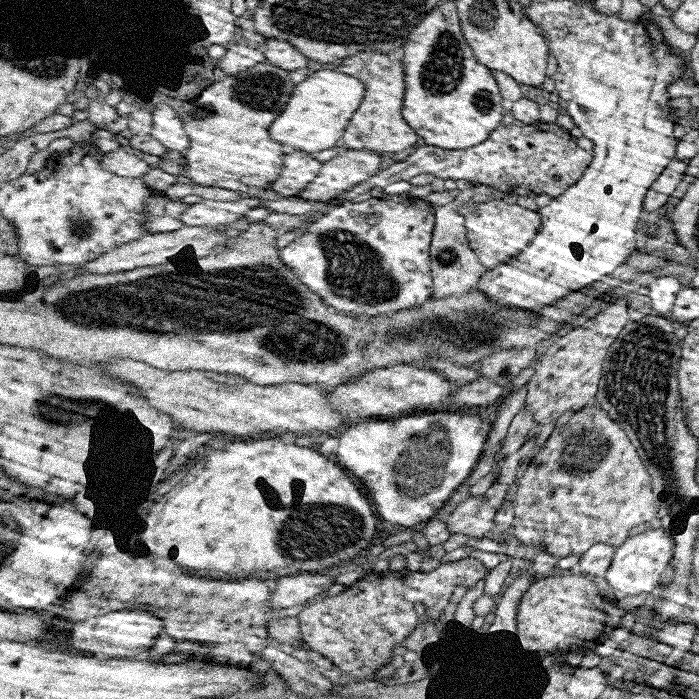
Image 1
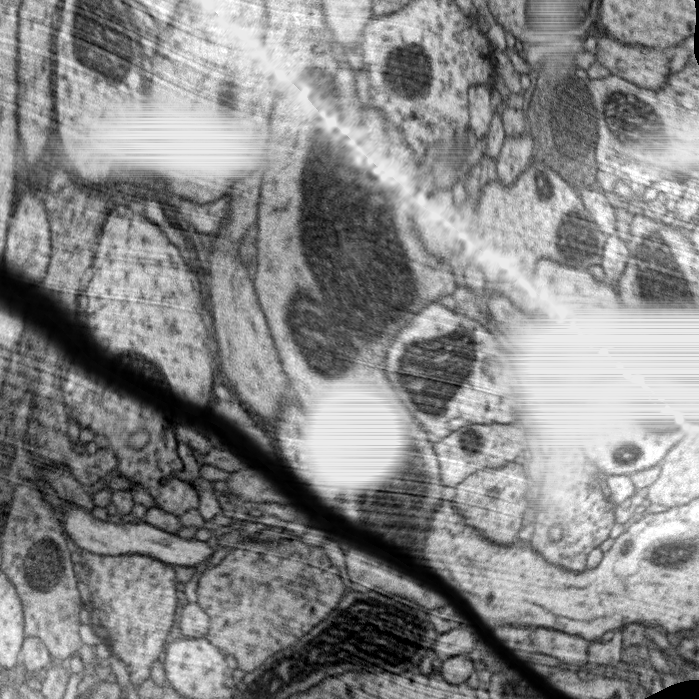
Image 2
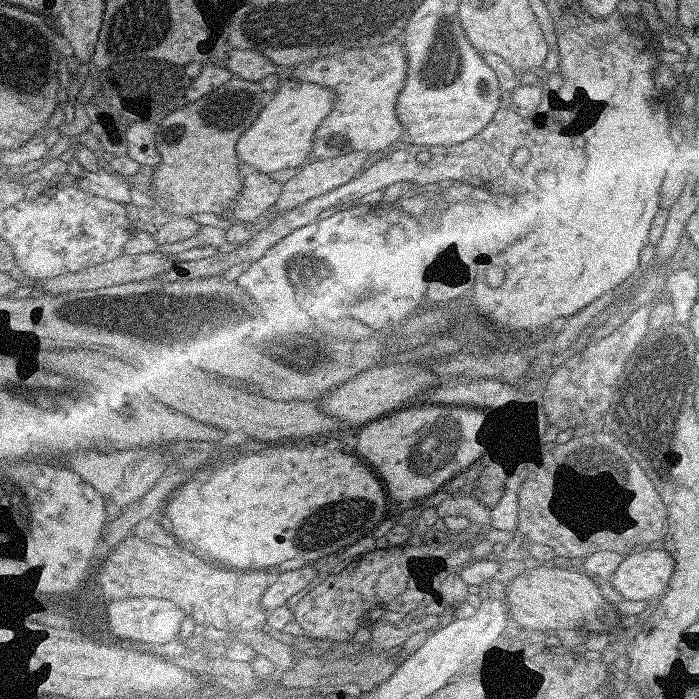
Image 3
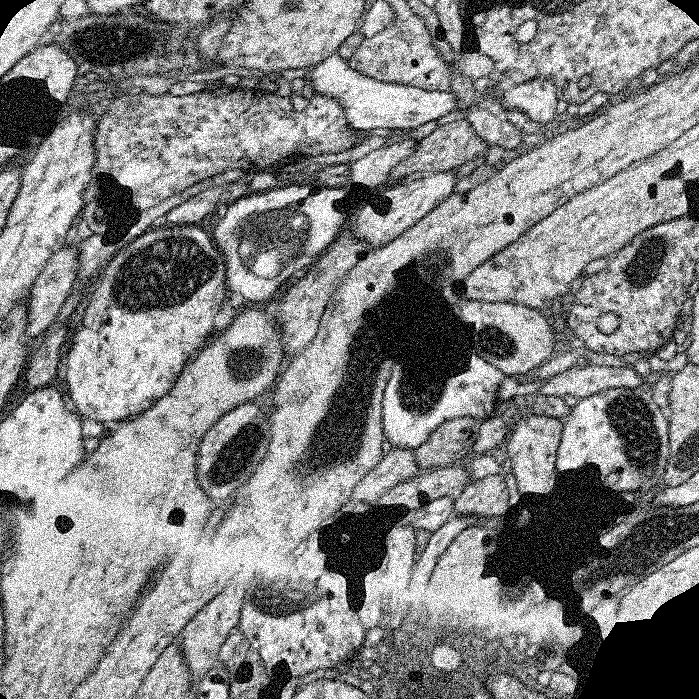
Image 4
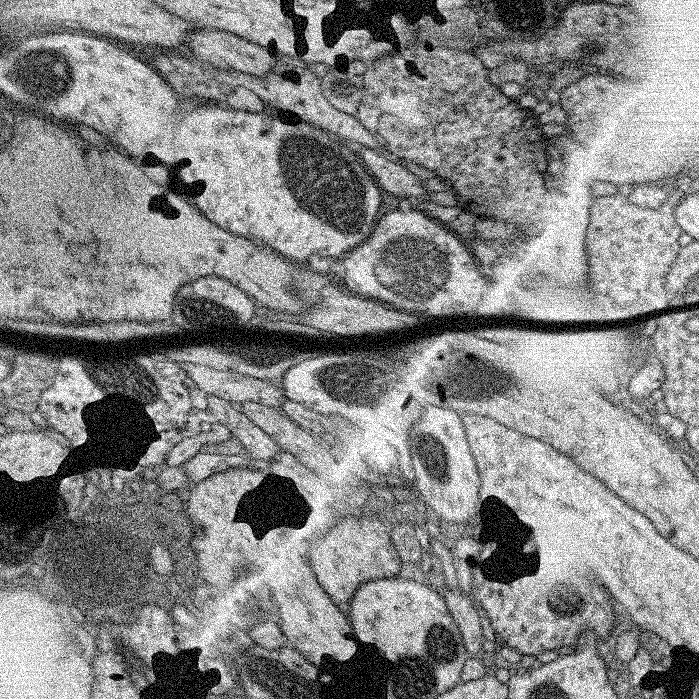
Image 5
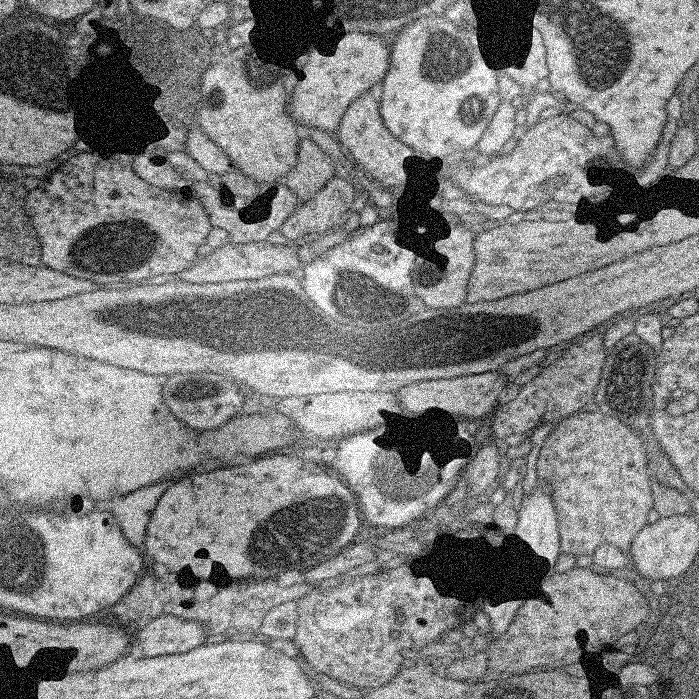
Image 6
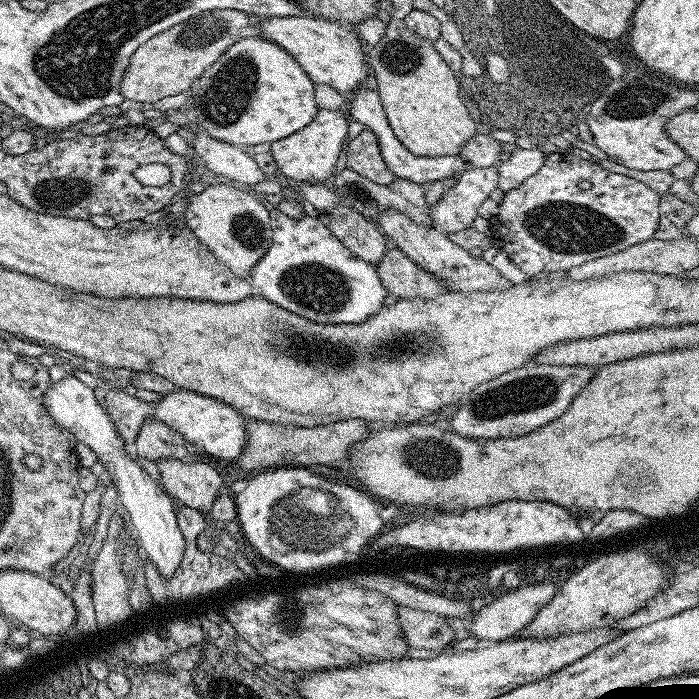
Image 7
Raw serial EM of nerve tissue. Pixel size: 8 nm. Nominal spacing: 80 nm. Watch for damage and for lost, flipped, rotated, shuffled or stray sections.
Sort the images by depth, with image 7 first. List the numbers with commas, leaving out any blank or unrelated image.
7, 4, 5, 6, 2, 1, 3

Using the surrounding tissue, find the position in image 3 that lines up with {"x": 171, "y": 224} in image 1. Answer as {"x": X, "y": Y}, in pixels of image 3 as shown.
{"x": 155, "y": 244}

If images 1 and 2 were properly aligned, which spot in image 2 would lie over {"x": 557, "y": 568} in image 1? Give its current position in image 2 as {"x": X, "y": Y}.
{"x": 183, "y": 580}

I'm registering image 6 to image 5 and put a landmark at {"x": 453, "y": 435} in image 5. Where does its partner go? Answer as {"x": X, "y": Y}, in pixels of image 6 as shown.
{"x": 453, "y": 286}

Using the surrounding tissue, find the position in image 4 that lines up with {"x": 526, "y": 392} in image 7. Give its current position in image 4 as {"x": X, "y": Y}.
{"x": 238, "y": 463}

